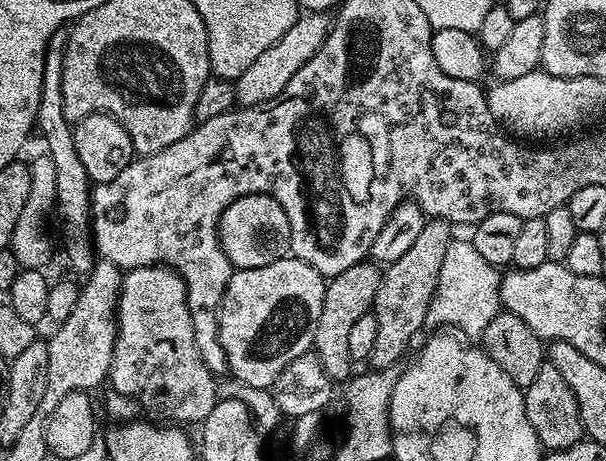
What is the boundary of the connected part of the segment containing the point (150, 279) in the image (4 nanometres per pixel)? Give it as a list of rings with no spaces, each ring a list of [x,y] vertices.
[[[133,267],[124,274],[119,290],[119,337],[115,341],[115,352],[111,362],[110,386],[125,397],[135,400],[144,412],[148,411],[155,421],[166,421],[171,425],[202,424],[209,413],[213,413],[220,395],[216,376],[205,369],[201,353],[197,353],[197,341],[193,341],[193,317],[187,304],[187,286],[176,271],[169,267]]]

